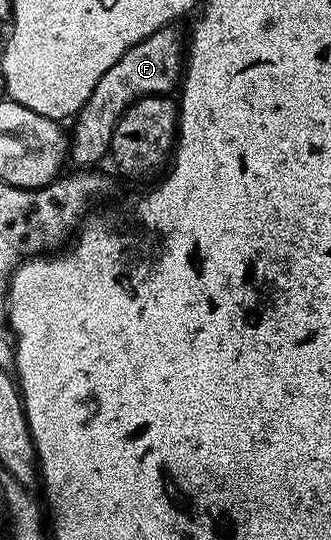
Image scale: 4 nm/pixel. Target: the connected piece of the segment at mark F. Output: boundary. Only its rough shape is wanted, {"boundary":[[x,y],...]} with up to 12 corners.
{"boundary":[[167,26],[108,69],[73,117],[68,156],[94,166],[141,96],[179,87],[184,44]]}

